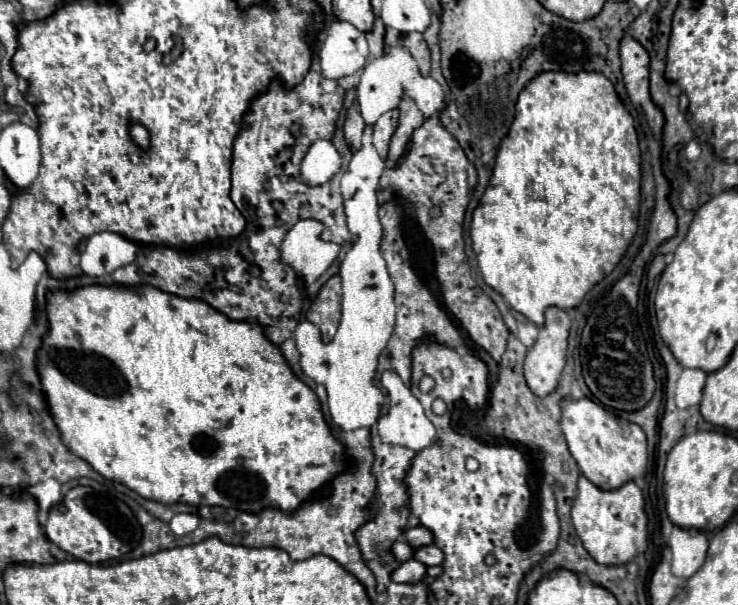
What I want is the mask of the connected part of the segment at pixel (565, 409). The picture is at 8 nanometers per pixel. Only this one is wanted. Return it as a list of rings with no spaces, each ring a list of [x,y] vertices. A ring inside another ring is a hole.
[[[563,398],[559,424],[571,456],[577,460],[581,472],[599,488],[617,488],[617,484],[625,484],[625,480],[635,480],[645,474],[647,440],[641,426],[615,416],[589,398]]]

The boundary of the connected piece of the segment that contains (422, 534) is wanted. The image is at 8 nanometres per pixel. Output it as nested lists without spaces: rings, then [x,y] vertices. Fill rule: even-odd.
[[[415,526],[415,528],[407,528],[403,532],[403,538],[407,540],[407,544],[411,548],[421,548],[421,546],[427,546],[433,542],[433,536],[427,528],[421,528],[421,526]]]

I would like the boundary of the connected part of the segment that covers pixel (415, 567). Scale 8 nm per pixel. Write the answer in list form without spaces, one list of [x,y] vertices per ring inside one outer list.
[[[407,560],[407,562],[403,562],[399,568],[395,568],[393,572],[391,572],[391,580],[393,582],[407,582],[407,584],[415,584],[415,582],[419,582],[423,576],[425,576],[425,564],[421,564],[421,562],[417,562],[417,560]]]

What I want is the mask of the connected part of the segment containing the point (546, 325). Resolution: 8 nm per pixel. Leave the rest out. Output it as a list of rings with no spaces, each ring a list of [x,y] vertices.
[[[549,306],[545,310],[545,322],[539,328],[539,336],[535,340],[535,344],[527,350],[525,354],[525,380],[527,386],[537,394],[537,396],[547,396],[549,392],[553,392],[553,388],[557,386],[561,372],[565,368],[565,354],[567,354],[567,338],[569,338],[569,316],[565,310],[557,308],[557,306]]]

